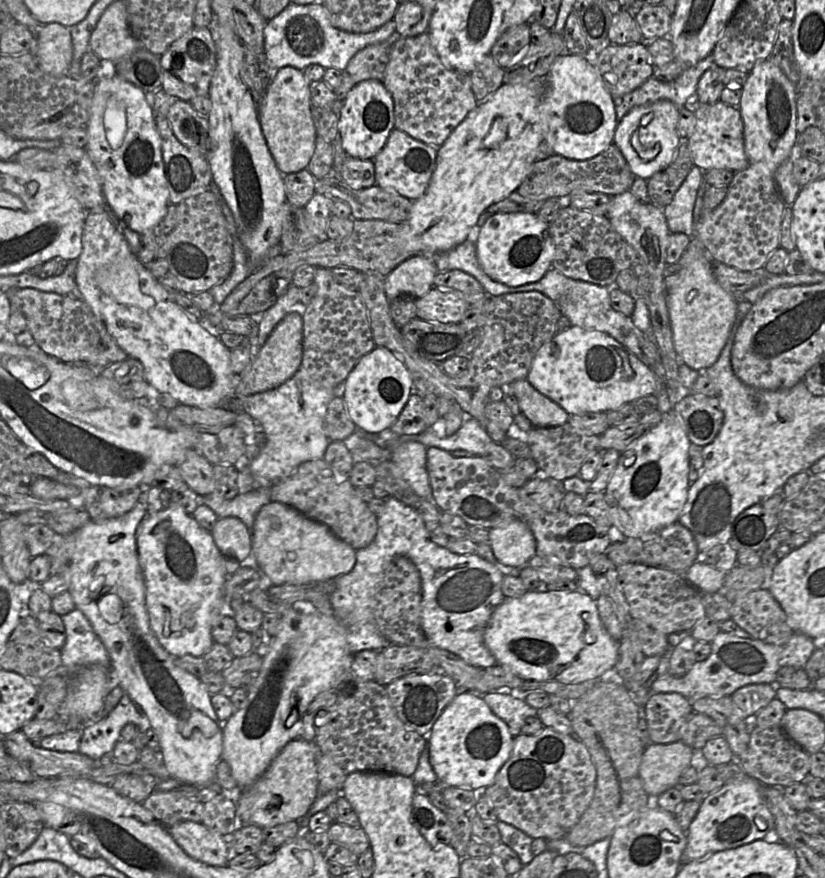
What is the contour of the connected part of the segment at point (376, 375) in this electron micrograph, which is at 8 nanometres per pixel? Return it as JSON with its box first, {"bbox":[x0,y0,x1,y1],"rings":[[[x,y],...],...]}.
{"bbox":[340,346,412,433],"rings":[[[378,346],[357,361],[340,390],[350,419],[368,433],[388,432],[412,393],[412,379],[404,363],[387,348]]]}

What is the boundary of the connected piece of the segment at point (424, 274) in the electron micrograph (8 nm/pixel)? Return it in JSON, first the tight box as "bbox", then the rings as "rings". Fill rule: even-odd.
{"bbox":[384,255,438,301],"rings":[[[413,255],[401,262],[384,279],[387,298],[391,301],[401,295],[415,299],[434,287],[438,270],[431,255]]]}

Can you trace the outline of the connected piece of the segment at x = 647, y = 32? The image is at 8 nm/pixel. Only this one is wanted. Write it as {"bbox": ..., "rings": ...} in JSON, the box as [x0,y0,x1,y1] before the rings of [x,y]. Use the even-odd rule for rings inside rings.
{"bbox":[634,4,672,41],"rings":[[[662,4],[643,6],[635,12],[634,17],[643,41],[652,41],[669,35],[672,14]]]}

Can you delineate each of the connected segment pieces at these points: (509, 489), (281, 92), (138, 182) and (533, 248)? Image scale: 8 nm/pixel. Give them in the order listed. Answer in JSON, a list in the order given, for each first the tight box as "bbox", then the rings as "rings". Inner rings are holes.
[{"bbox":[426,447,609,569],"rings":[[[437,447],[426,450],[426,472],[432,492],[432,501],[440,511],[461,517],[469,526],[480,526],[486,529],[504,526],[515,519],[527,523],[536,539],[536,554],[556,558],[574,569],[589,566],[592,555],[605,553],[609,546],[608,527],[598,525],[595,520],[586,515],[571,515],[563,509],[555,512],[543,510],[529,500],[523,500],[518,494],[518,488],[508,485],[499,471],[490,465],[482,456],[452,457],[448,451]]]},{"bbox":[258,66,317,175],"rings":[[[287,66],[273,73],[258,107],[258,117],[269,151],[282,175],[308,168],[317,136],[314,110],[316,109],[311,104],[310,83],[303,71]]]},{"bbox":[86,73,170,234],"rings":[[[115,73],[115,75],[113,75],[112,77],[97,77],[97,79],[99,79],[99,83],[97,84],[97,87],[95,87],[94,89],[94,95],[90,107],[90,116],[88,123],[86,125],[88,136],[86,150],[99,174],[105,201],[107,205],[110,207],[110,209],[114,212],[114,214],[118,217],[120,223],[123,226],[126,226],[139,234],[143,233],[148,229],[157,229],[159,223],[165,216],[167,206],[170,203],[169,203],[169,191],[162,157],[161,138],[156,126],[153,108],[147,102],[145,92],[142,89],[135,86],[134,84],[125,80],[119,74]]]},{"bbox":[475,212,554,287],"rings":[[[515,212],[491,215],[479,228],[475,244],[476,255],[482,270],[494,281],[509,287],[539,281],[552,267],[554,257],[554,244],[549,224],[533,213]]]}]

